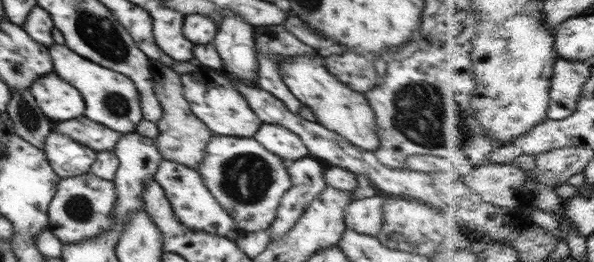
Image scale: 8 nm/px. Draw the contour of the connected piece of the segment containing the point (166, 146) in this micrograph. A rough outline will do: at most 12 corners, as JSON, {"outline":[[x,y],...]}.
{"outline":[[151,59],[163,111],[156,147],[196,169],[214,133],[193,114],[175,71]]}

